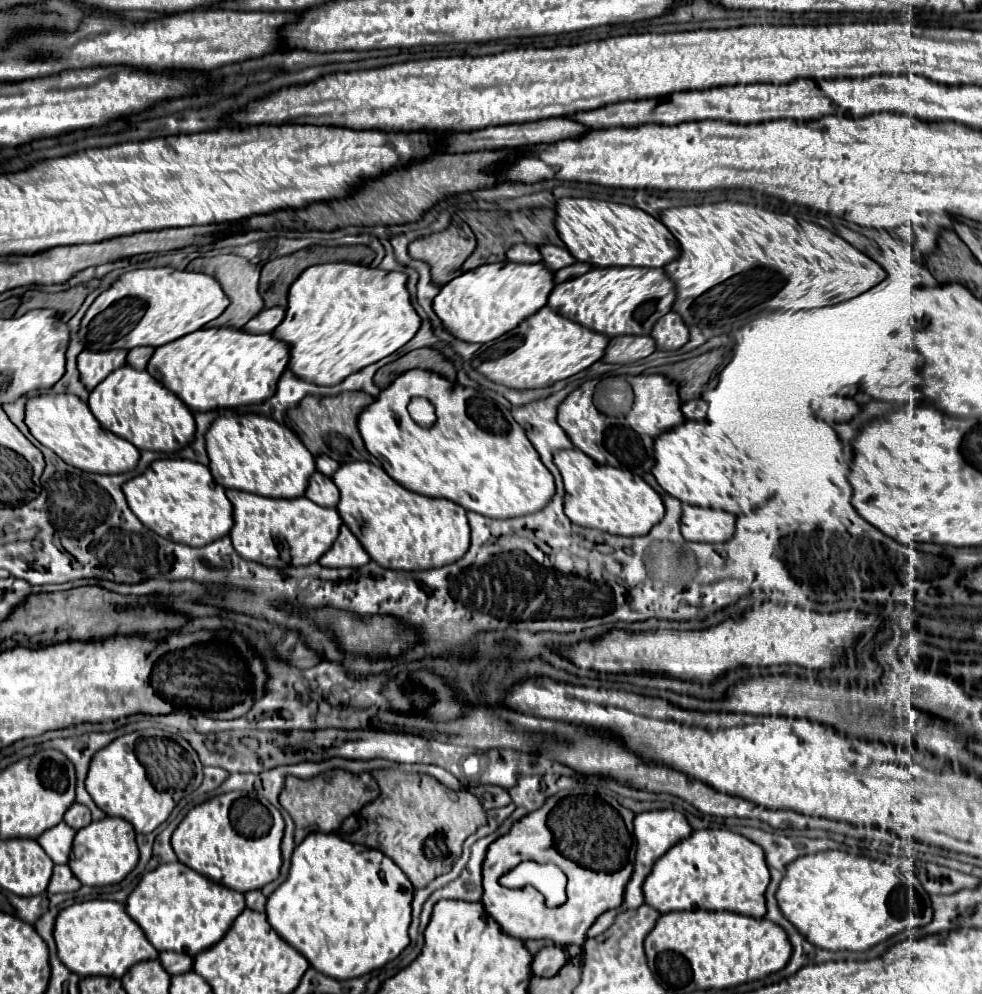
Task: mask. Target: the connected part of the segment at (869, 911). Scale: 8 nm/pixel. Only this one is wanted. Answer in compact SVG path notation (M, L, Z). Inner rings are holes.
M825 850L809 856L801 856L793 864L787 866L783 880L777 890L777 902L781 912L785 914L787 920L791 920L797 930L815 946L825 948L825 950L853 950L853 952L863 952L869 950L871 946L887 940L889 936L903 932L913 926L925 926L929 924L933 912L931 912L931 900L929 894L919 894L915 888L921 886L917 878L911 872L895 872L893 866L865 858L865 856L855 856L847 854L841 850Z

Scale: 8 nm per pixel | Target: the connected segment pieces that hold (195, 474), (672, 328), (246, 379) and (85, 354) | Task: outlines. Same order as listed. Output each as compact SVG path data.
M163 458L155 460L141 476L131 478L123 492L127 496L127 504L133 510L133 514L155 534L179 542L179 544L209 544L213 540L219 540L221 536L227 536L233 528L233 508L231 502L225 496L225 488L217 484L209 472L207 466L183 458Z
M669 312L653 326L651 336L657 340L657 350L679 350L689 342L689 328L677 312Z
M202 328L183 336L181 340L173 340L173 344L165 344L165 348L157 348L147 370L177 398L185 402L191 412L207 412L217 408L233 408L245 404L259 404L271 398L277 390L279 376L287 368L289 362L289 344L273 338L271 334L251 334L237 328Z
M83 350L77 358L81 382L87 386L87 390L93 390L113 370L117 370L125 364L125 356L127 356L125 350L121 350L121 352L89 352L89 350Z

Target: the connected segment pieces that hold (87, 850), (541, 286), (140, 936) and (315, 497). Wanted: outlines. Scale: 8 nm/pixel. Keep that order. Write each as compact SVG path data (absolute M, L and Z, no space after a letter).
M103 818L81 828L75 836L69 868L85 886L107 886L121 882L139 862L139 850L135 844L135 830L123 818Z
M499 262L485 264L481 268L469 270L441 288L433 300L433 308L441 318L443 326L459 340L465 342L491 342L517 328L533 312L547 304L549 292L555 288L553 272L545 264L517 264Z
M89 900L81 904L73 904L59 912L55 922L55 942L59 950L61 962L77 972L79 976L109 976L109 978L121 978L133 964L141 960L155 960L159 952L153 948L153 944L147 942L145 932L137 928L137 924L131 920L131 916L125 912L125 906L111 900Z
M313 472L313 476L309 478L309 486L305 490L305 496L313 502L317 502L319 506L337 506L339 502L339 490L333 484L333 480L329 476L321 476L321 472Z

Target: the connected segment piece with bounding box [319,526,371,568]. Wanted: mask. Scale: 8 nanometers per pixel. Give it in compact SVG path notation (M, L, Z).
M347 526L341 528L339 538L331 546L331 550L319 558L319 564L329 566L329 568L345 568L345 566L359 568L369 562L371 562L369 554L363 550L359 540L351 534L351 530Z

